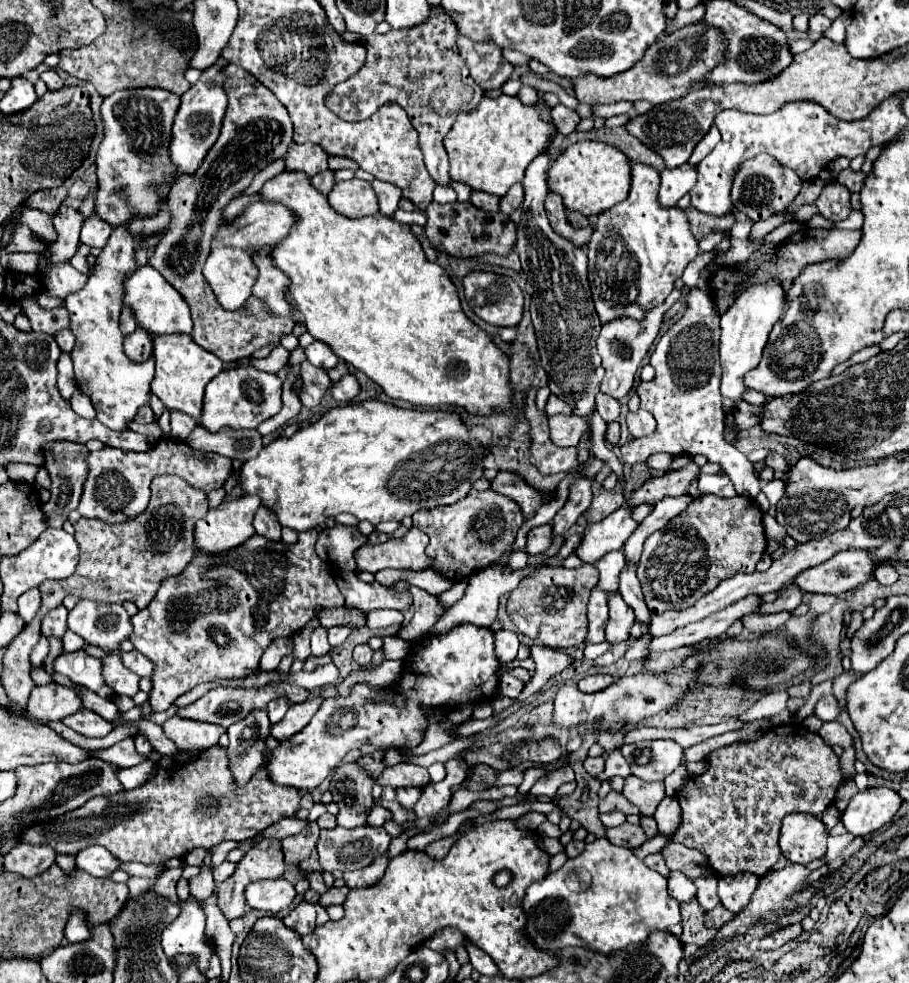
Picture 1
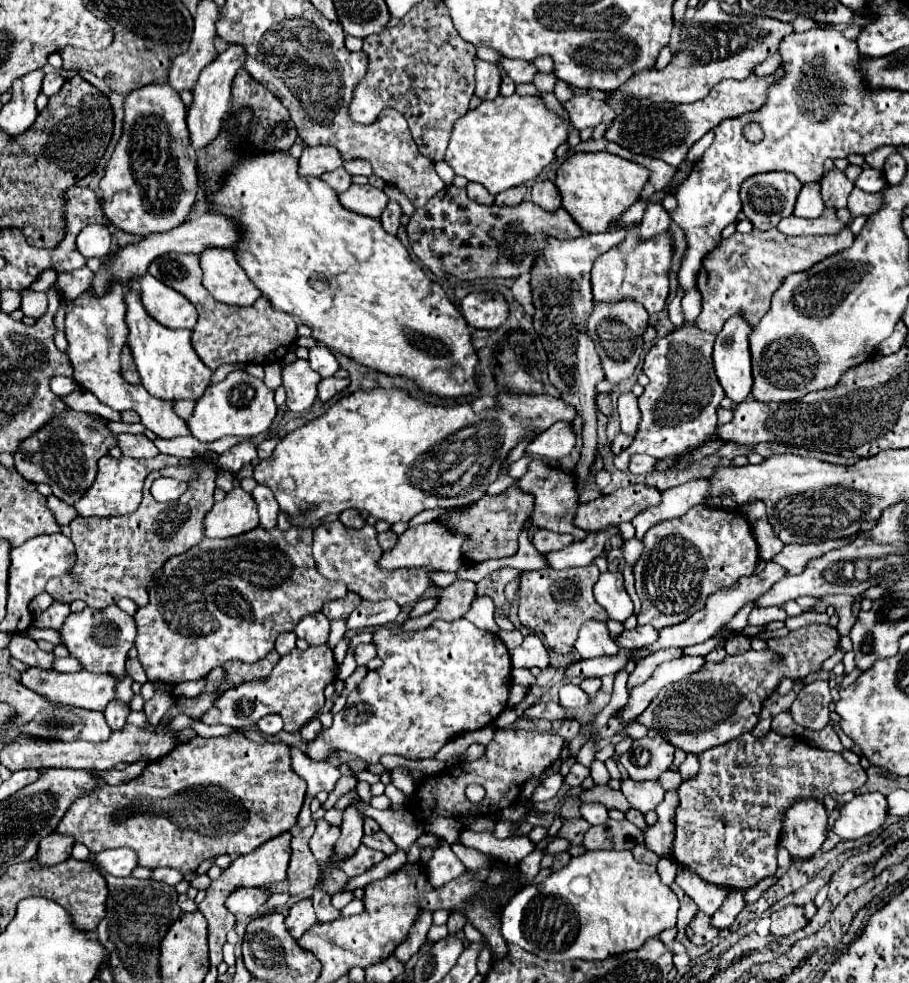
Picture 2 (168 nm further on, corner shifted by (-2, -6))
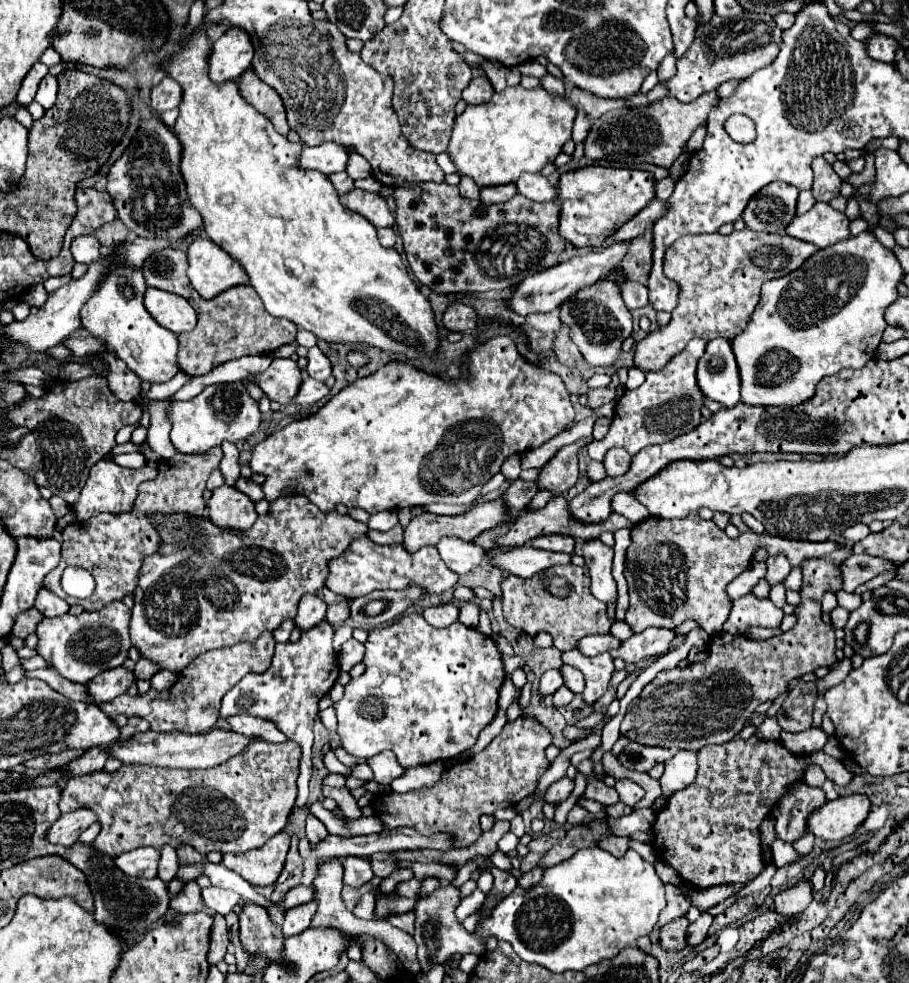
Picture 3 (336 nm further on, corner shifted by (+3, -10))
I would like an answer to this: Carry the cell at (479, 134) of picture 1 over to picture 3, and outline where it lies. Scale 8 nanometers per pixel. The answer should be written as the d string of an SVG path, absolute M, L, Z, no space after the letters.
M507 86L503 92L495 92L493 100L479 106L467 106L465 112L455 118L453 138L447 152L451 154L457 172L471 176L479 188L517 182L521 172L541 172L547 162L553 162L557 158L563 144L571 138L575 116L577 110L567 96L551 94L545 88L527 90L523 86Z

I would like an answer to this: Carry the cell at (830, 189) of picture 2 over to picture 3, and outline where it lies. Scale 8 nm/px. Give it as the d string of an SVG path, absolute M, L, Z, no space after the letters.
M819 156L813 162L813 198L817 202L829 202L831 198L835 198L839 194L839 186L841 186L841 178L835 174L835 170L831 168L831 164Z

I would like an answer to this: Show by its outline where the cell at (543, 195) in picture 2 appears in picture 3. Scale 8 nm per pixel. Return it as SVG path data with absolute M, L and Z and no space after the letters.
M521 174L519 180L515 182L515 186L517 186L519 194L523 194L535 202L549 202L555 198L555 190L543 174Z

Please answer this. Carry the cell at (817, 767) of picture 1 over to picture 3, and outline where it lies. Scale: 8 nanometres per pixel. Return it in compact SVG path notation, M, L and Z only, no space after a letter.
M751 736L749 740L733 738L733 742L727 742L727 746L703 746L703 750L699 750L697 754L697 762L699 762L697 778L687 788L669 796L665 808L657 812L653 824L655 832L653 848L657 856L663 858L667 864L671 864L687 884L697 888L747 882L761 874L765 862L761 852L759 826L773 808L773 804L787 792L787 788L793 782L803 780L805 768L809 764L819 764L825 776L839 786L847 786L853 778L853 774L843 766L841 760L827 756L823 750L813 752L809 756L795 756L781 742L765 742L759 740L757 736Z

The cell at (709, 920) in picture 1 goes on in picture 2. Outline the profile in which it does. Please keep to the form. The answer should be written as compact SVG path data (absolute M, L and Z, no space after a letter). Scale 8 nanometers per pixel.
M698 912L696 918L694 918L694 922L688 924L688 938L690 938L692 944L696 944L696 946L708 944L708 942L712 942L720 934L718 928L712 928L710 920L712 920L710 916Z

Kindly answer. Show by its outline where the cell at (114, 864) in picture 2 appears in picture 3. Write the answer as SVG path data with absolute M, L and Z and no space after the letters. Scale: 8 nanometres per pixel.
M137 848L115 858L119 870L133 878L155 878L161 852L155 848Z

